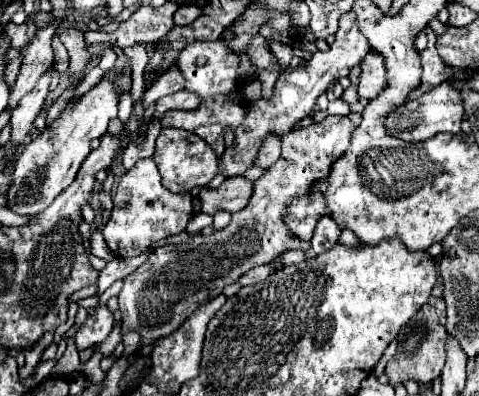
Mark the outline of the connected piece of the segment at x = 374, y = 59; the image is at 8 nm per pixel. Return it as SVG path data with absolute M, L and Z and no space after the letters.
M376 50L370 52L362 60L360 84L358 84L358 95L362 98L376 98L378 92L386 86L386 70L384 70L384 58Z

